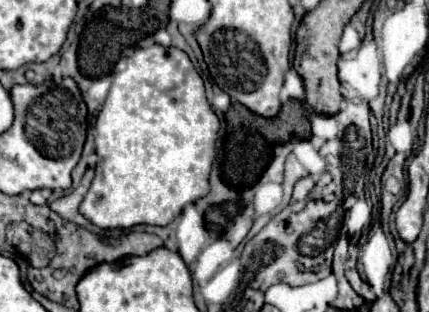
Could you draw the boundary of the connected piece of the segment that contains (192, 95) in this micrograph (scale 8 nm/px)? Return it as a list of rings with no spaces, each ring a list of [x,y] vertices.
[[[152,45],[152,47],[146,47],[146,49],[138,49],[134,55],[128,57],[126,67],[114,75],[114,81],[112,81],[112,87],[110,87],[108,97],[104,101],[104,107],[102,107],[102,111],[96,117],[96,139],[94,139],[94,145],[96,145],[98,163],[96,163],[96,173],[94,173],[92,185],[90,185],[86,197],[84,197],[82,205],[80,205],[80,213],[90,223],[94,223],[100,229],[130,229],[134,225],[156,225],[156,227],[168,225],[174,217],[178,217],[182,213],[182,209],[188,203],[194,203],[196,199],[208,195],[208,191],[210,191],[208,177],[210,177],[212,161],[216,157],[214,143],[216,143],[216,137],[218,137],[218,127],[220,127],[218,117],[210,109],[210,105],[206,101],[204,83],[202,83],[200,75],[196,73],[194,65],[190,63],[190,59],[188,59],[188,55],[184,51],[180,51],[176,47],[162,47],[162,45]]]

